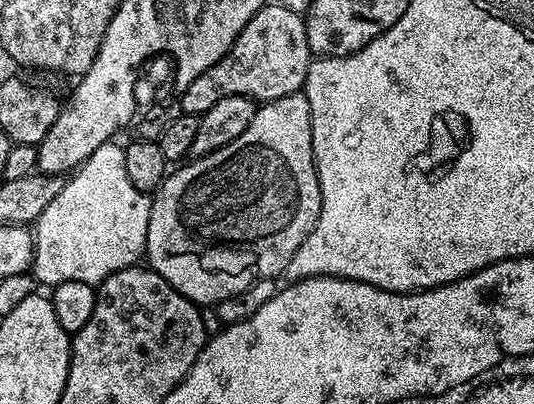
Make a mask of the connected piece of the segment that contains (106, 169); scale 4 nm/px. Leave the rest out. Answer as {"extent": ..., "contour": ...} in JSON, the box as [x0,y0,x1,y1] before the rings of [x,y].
{"extent":[32,140,151,287],"contour":[[[113,140],[104,142],[90,158],[77,169],[63,184],[60,195],[44,207],[44,211],[33,222],[34,263],[32,274],[42,285],[53,287],[60,283],[75,281],[88,283],[95,287],[101,285],[103,279],[121,269],[128,269],[143,260],[148,239],[148,219],[150,218],[151,198],[132,187],[132,179],[128,179],[128,171],[124,168],[124,148],[114,145]]]}

